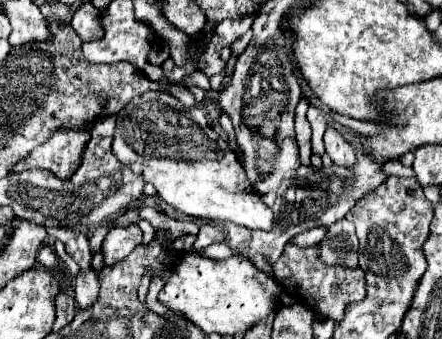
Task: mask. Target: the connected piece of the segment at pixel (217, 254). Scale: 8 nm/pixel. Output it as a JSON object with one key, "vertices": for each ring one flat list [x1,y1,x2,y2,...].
{"vertices":[[212,243,210,247,206,247,204,251,198,251,202,257,214,259,214,261,224,261,228,257,232,257,232,249,226,243]]}

